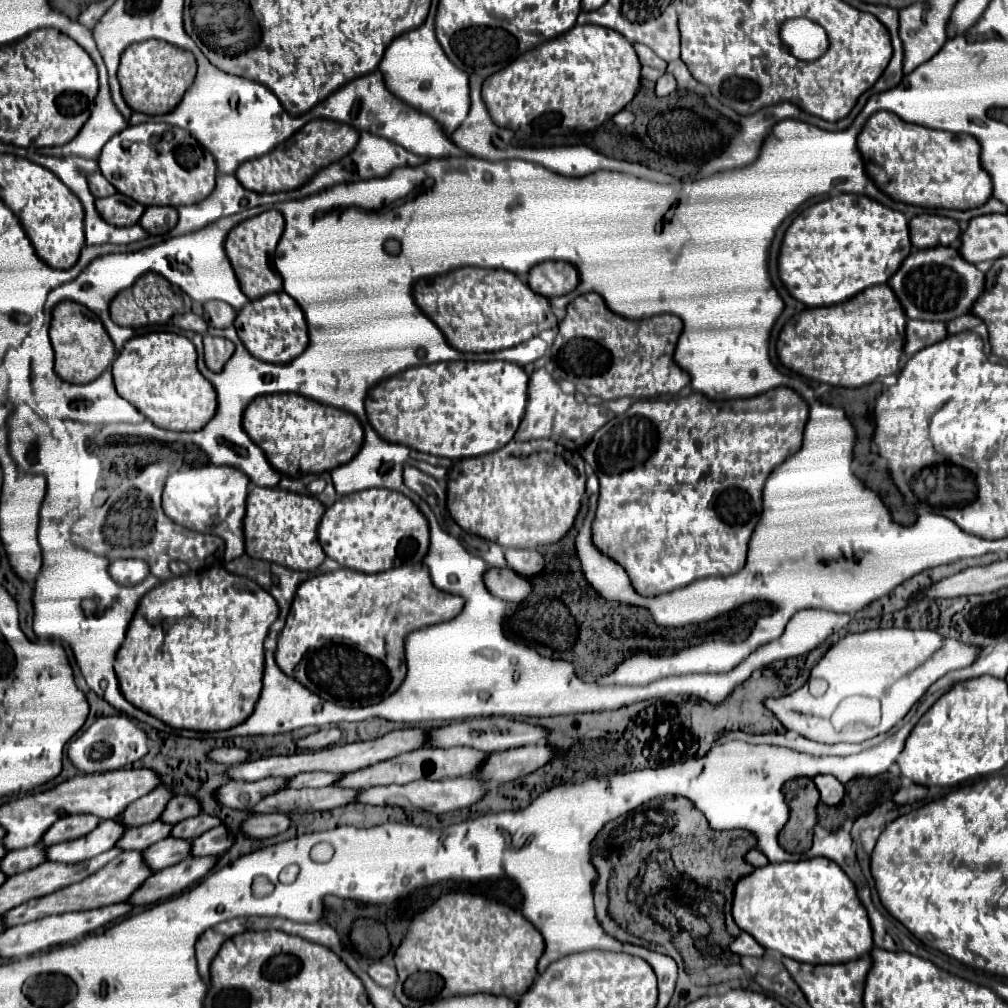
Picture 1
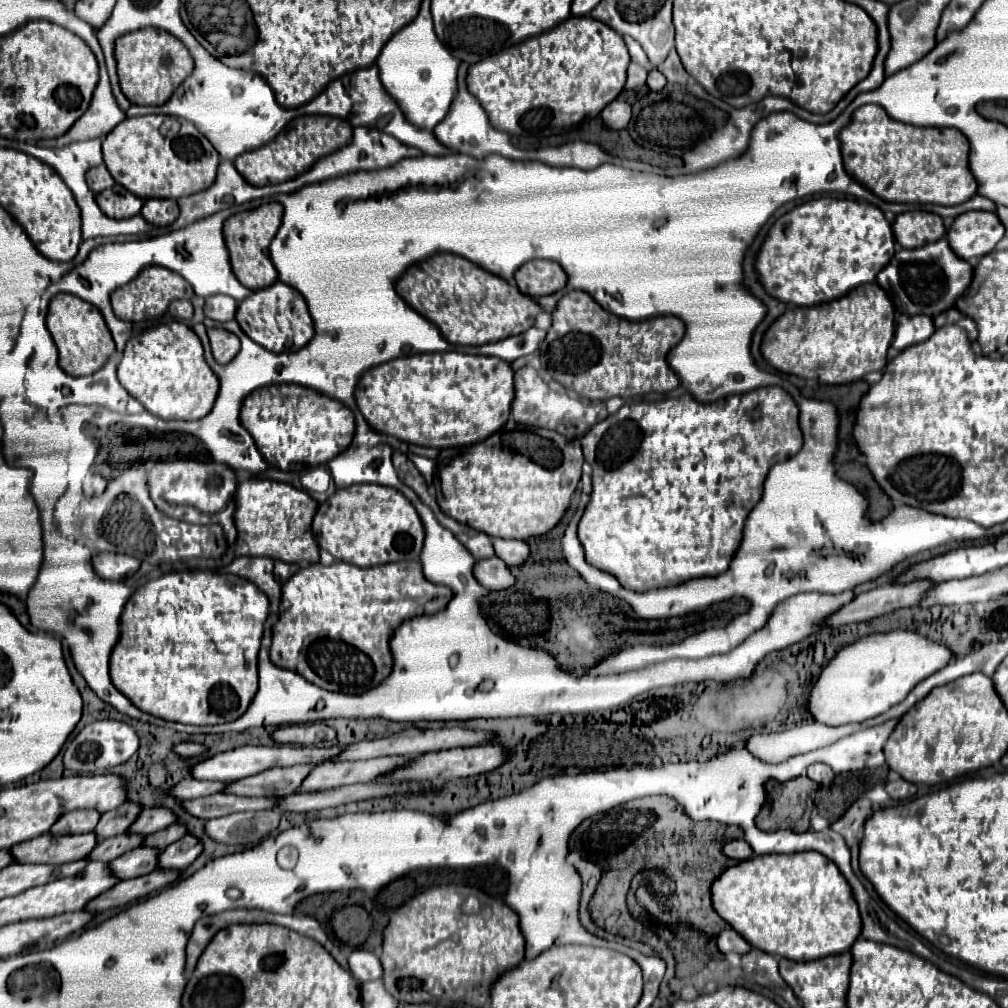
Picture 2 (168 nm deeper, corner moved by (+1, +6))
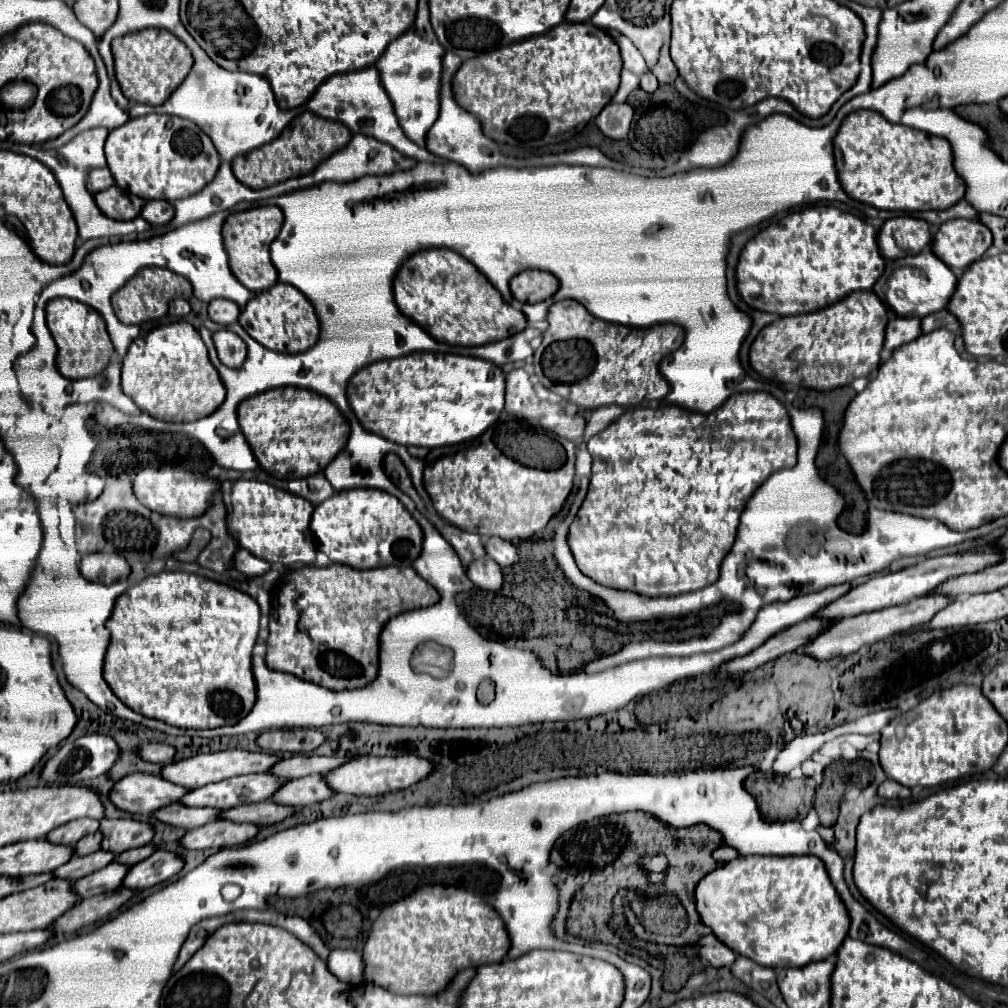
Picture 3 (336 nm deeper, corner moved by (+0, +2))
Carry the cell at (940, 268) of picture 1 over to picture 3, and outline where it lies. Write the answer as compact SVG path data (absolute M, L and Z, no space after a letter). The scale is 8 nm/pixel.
M928 247L920 251L918 255L908 255L896 261L888 261L888 269L884 271L884 277L876 281L872 291L900 317L926 317L930 313L946 309L950 297L954 295L958 285L956 273L940 261Z

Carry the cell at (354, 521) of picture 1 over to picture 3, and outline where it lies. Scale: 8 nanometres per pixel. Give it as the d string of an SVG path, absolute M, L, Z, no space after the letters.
M346 489L338 491L324 503L320 503L310 521L310 529L318 541L318 549L330 557L332 563L352 565L356 569L374 569L384 565L412 565L422 551L422 529L406 507L390 493L382 489Z

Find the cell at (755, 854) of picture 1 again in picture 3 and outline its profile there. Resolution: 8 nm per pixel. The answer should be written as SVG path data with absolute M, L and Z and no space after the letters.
M722 845L720 849L716 849L716 853L712 853L712 857L716 857L718 863L726 863L726 861L732 861L738 857L738 851L734 847L728 847L728 845Z

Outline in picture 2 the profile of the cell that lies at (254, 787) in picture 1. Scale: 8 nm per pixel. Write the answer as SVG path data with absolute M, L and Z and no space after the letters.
M183 779L179 781L175 787L169 789L169 795L183 801L183 799L195 799L195 797L205 797L205 795L213 795L219 793L225 785L223 783L215 783L215 781L199 781L199 779Z

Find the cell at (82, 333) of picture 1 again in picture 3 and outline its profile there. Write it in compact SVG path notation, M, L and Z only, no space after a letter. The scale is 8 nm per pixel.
M52 299L46 305L46 325L58 345L58 357L56 357L58 371L66 379L76 381L84 377L94 377L108 365L114 353L114 345L108 337L106 323L96 309L72 299Z

